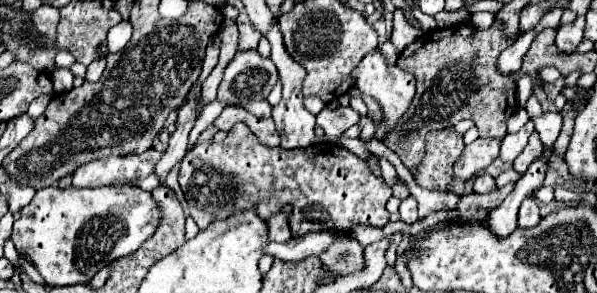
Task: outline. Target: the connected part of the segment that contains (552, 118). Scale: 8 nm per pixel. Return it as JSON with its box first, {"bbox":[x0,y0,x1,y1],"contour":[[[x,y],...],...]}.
{"bbox":[530,112,562,150],"contour":[[[549,112],[540,117],[530,118],[535,130],[540,136],[543,145],[553,150],[553,144],[559,136],[562,127],[562,115],[560,112]]]}

